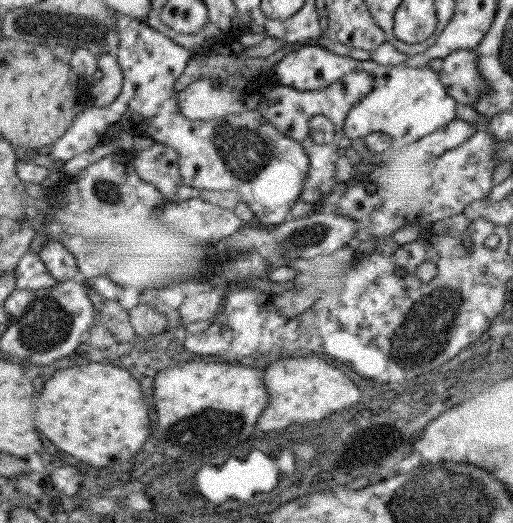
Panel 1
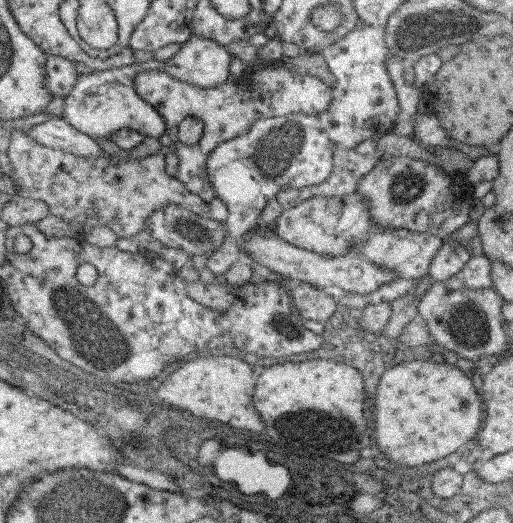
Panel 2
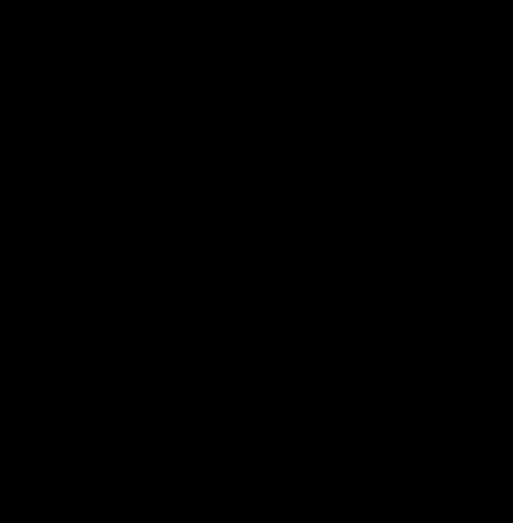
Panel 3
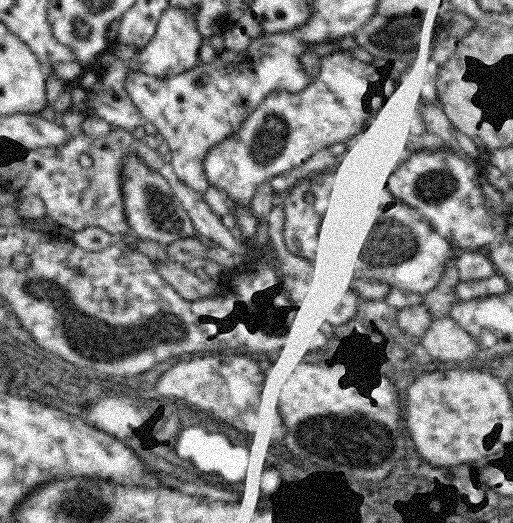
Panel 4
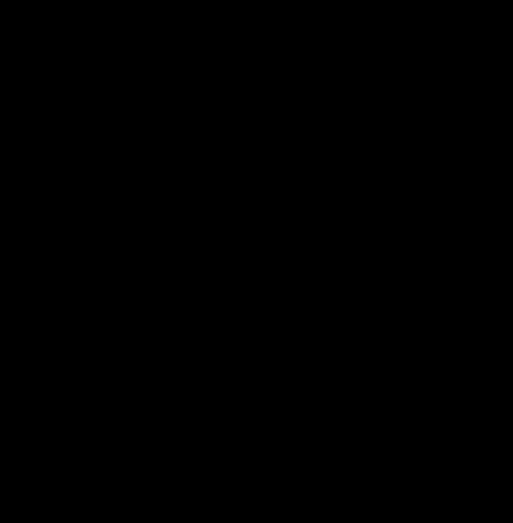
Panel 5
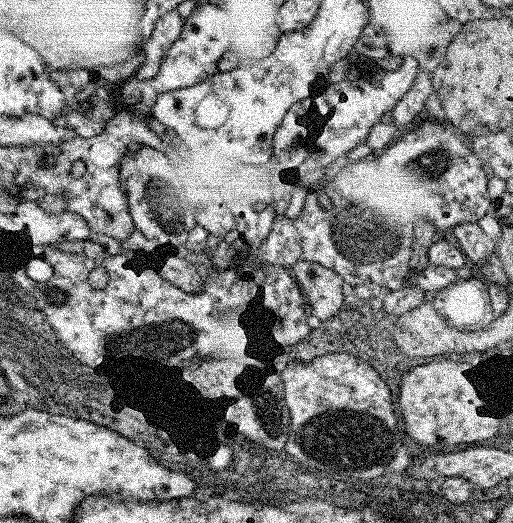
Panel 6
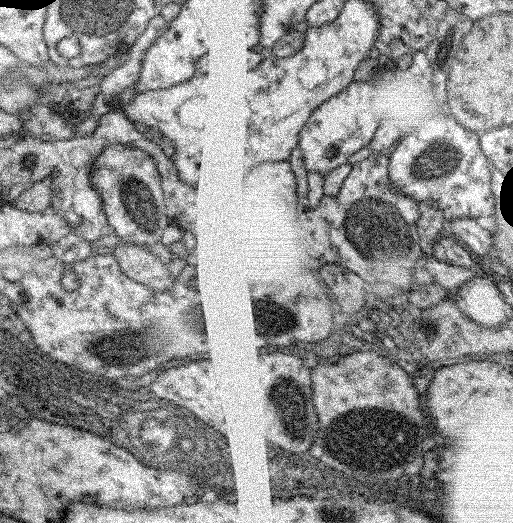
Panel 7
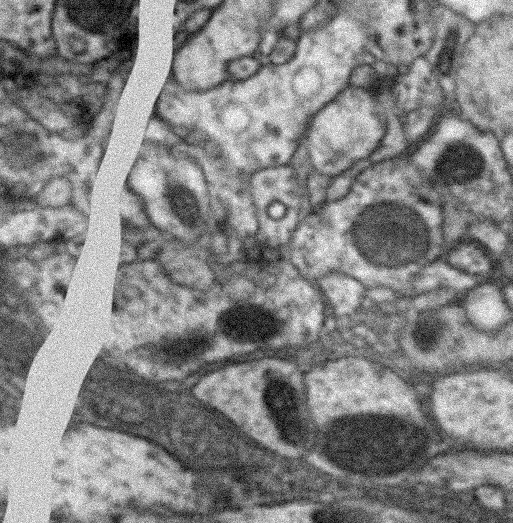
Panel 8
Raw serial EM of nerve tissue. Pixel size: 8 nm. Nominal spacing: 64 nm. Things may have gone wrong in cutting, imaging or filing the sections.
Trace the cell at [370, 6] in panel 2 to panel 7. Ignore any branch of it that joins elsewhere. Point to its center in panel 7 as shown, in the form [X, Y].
[255, 118]

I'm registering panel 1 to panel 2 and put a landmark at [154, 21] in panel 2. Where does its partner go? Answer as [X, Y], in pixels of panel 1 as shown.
[358, 21]

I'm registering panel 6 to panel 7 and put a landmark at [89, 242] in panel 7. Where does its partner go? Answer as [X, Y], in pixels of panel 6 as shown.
[116, 240]

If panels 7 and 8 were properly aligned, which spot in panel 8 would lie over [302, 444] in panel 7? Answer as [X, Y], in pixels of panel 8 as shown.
[294, 448]

